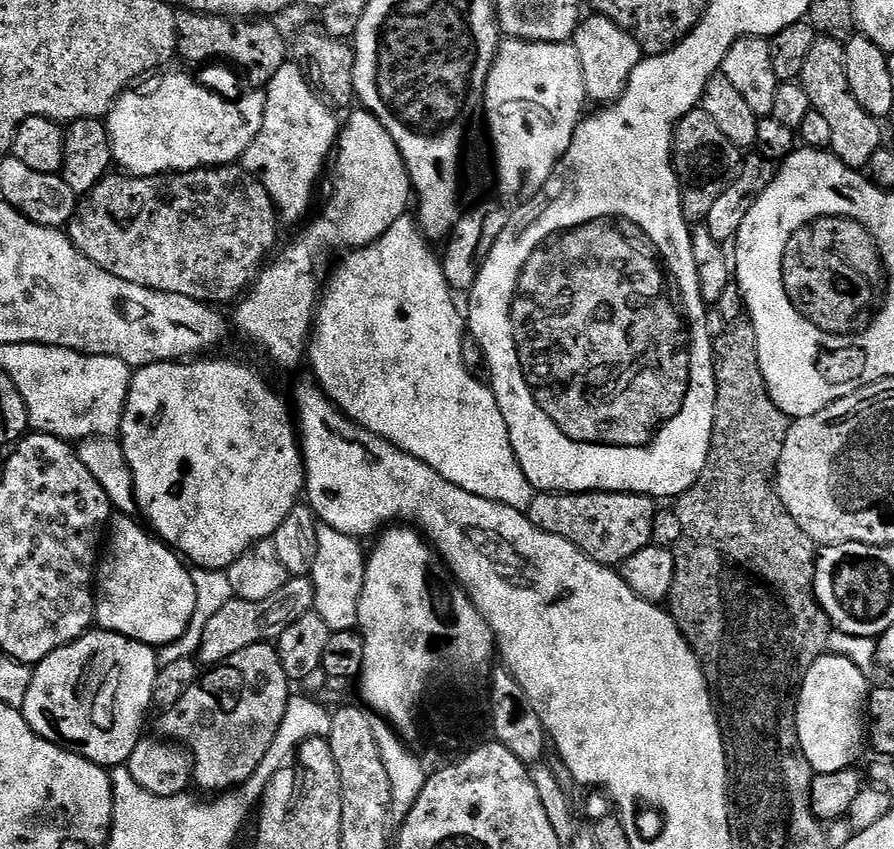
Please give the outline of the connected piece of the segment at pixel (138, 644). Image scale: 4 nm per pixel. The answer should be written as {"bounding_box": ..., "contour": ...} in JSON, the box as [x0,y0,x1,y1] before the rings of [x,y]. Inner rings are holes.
{"bounding_box":[22,630,157,770],"contour":[[[89,630],[83,636],[79,636],[74,643],[54,650],[42,663],[32,668],[32,681],[29,690],[26,692],[26,700],[22,707],[24,721],[44,740],[50,741],[51,744],[57,744],[59,748],[65,748],[67,752],[78,754],[82,758],[100,765],[105,770],[127,765],[130,754],[134,754],[134,746],[138,746],[138,742],[142,739],[143,732],[140,731],[144,728],[144,719],[148,716],[148,708],[153,707],[152,695],[154,694],[154,678],[157,671],[157,649],[153,645],[144,644],[141,640],[131,640],[125,636],[120,636],[116,632]]]}

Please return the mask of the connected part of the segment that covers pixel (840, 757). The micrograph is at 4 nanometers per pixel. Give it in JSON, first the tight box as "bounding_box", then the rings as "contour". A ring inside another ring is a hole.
{"bounding_box":[796,654,869,774],"contour":[[[825,654],[817,658],[814,666],[810,666],[800,687],[800,701],[796,704],[796,725],[802,754],[806,754],[813,773],[833,774],[857,763],[855,760],[863,754],[864,744],[866,748],[866,705],[869,695],[869,677],[864,676],[855,662],[846,657]]]}

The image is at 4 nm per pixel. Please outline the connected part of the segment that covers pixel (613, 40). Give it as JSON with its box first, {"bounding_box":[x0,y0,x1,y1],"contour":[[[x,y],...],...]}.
{"bounding_box":[574,14,642,106],"contour":[[[595,14],[589,15],[589,17],[589,20],[588,17],[581,19],[580,25],[576,28],[574,37],[576,53],[578,54],[578,62],[582,66],[582,78],[586,86],[588,100],[592,102],[597,100],[597,105],[607,106],[623,94],[624,87],[628,85],[630,74],[640,65],[642,59],[640,43],[629,32],[624,32],[614,22],[610,22],[610,18]]]}

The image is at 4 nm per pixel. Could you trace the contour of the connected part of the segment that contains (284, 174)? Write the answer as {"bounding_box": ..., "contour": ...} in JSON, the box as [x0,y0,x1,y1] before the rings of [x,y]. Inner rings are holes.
{"bounding_box":[242,62,338,221],"contour":[[[285,62],[282,70],[274,74],[274,78],[266,85],[266,97],[264,99],[264,118],[262,130],[254,138],[254,142],[244,151],[242,167],[270,194],[272,203],[281,217],[288,220],[303,221],[309,215],[308,207],[312,204],[312,195],[316,192],[316,183],[324,172],[324,167],[329,167],[330,157],[338,144],[338,120],[337,113],[326,107],[316,92],[308,84],[308,79],[295,62]]]}

